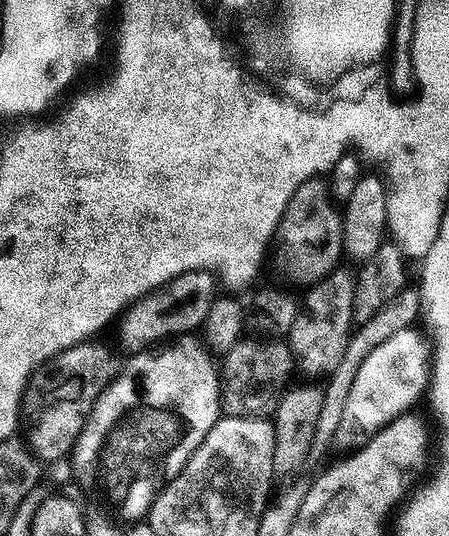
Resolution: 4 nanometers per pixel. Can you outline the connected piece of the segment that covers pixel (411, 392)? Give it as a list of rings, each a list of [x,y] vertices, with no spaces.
[[[416,327],[399,330],[399,334],[391,334],[387,342],[379,342],[367,359],[363,362],[359,374],[355,374],[355,383],[351,385],[351,394],[347,398],[347,406],[343,406],[343,419],[339,421],[339,430],[335,430],[333,444],[336,447],[356,450],[362,448],[379,430],[383,430],[392,420],[406,415],[417,404],[417,399],[426,395],[431,371],[431,344]]]

